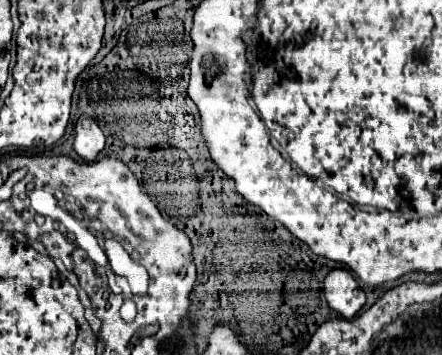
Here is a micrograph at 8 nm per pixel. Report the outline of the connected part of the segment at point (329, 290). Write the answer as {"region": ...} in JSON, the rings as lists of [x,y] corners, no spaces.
{"region":[[[332,269],[328,273],[324,279],[324,295],[328,305],[346,319],[352,319],[366,301],[362,287],[356,283],[348,269]]]}

